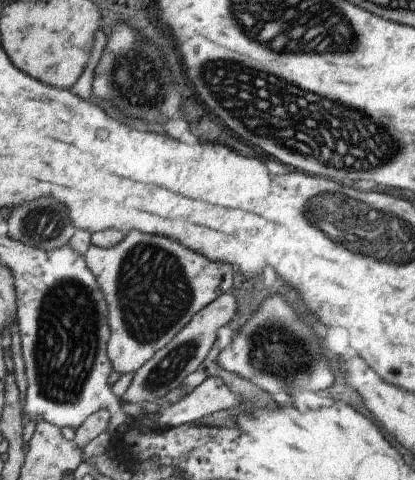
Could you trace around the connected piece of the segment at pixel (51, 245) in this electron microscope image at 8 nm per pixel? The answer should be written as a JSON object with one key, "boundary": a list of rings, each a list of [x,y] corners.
{"boundary":[[[40,198],[34,202],[26,202],[11,214],[8,220],[9,234],[12,238],[26,242],[30,246],[40,246],[44,250],[58,250],[70,244],[70,240],[76,236],[76,226],[70,216],[70,206],[56,200],[56,198]]]}

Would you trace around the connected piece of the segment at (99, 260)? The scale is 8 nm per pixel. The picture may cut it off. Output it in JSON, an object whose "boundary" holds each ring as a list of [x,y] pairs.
{"boundary":[[[132,230],[115,247],[102,248],[92,243],[86,256],[110,304],[110,358],[122,375],[138,373],[160,350],[170,345],[201,310],[231,293],[238,273],[238,268],[214,262],[176,238],[154,236],[142,230]]]}

